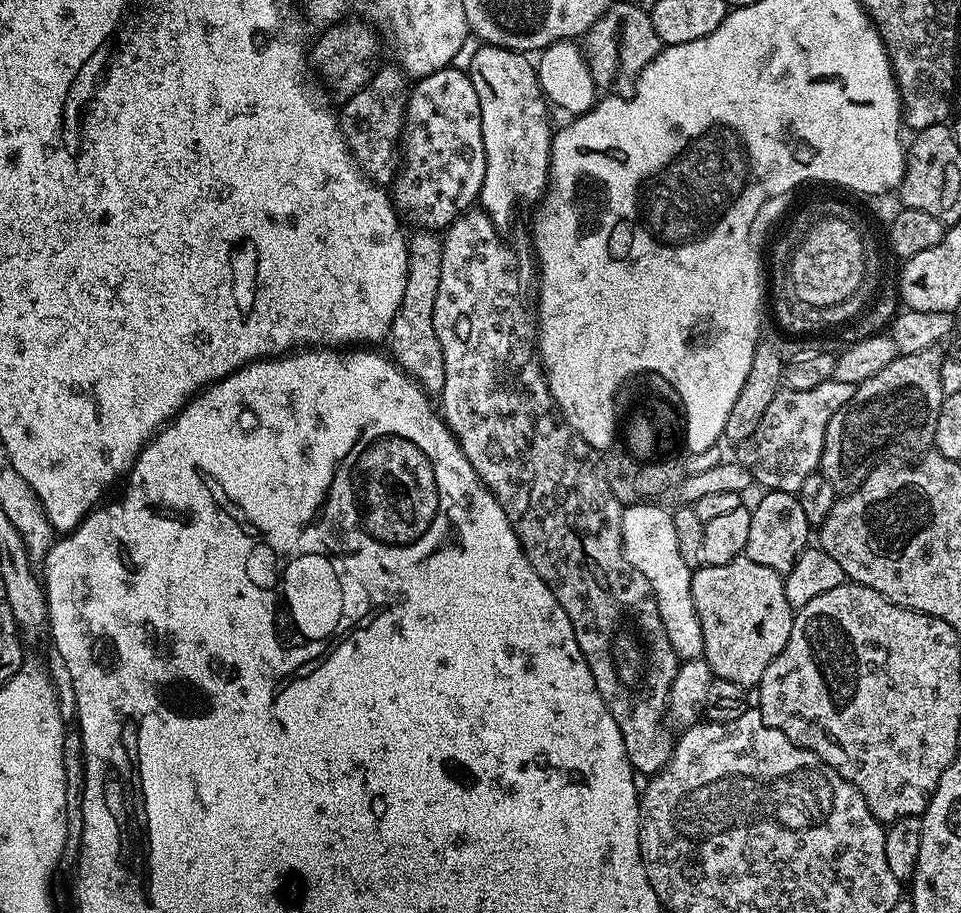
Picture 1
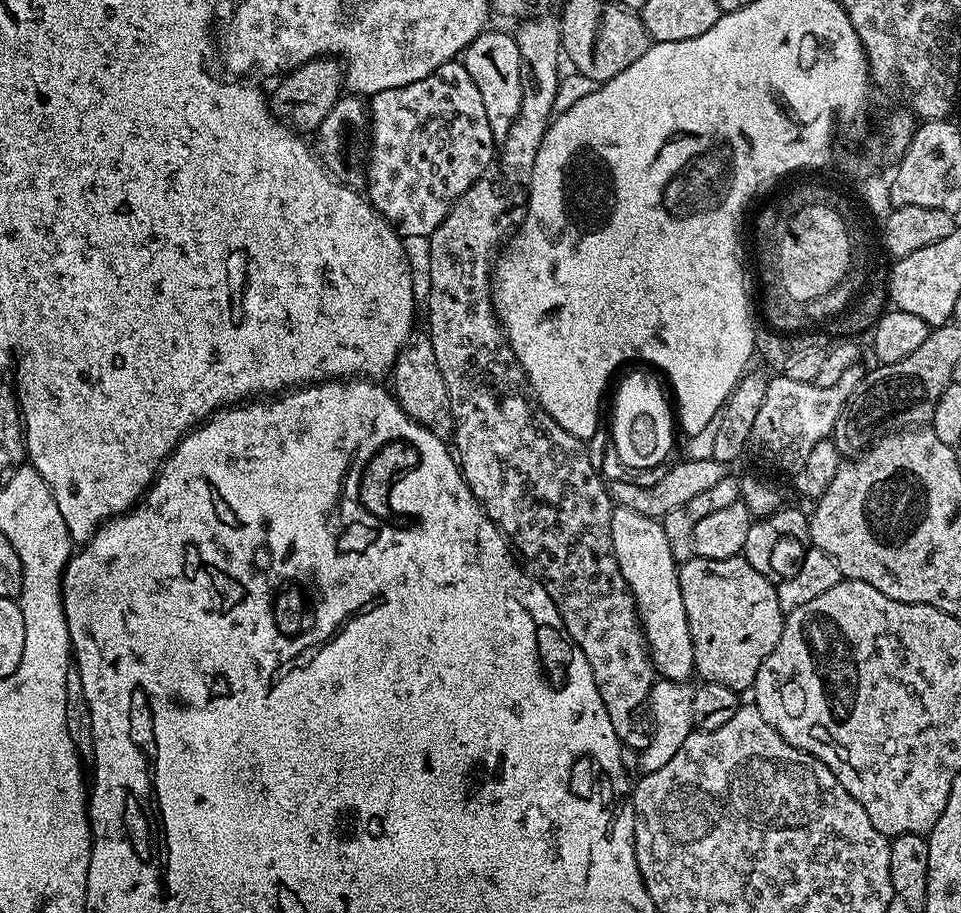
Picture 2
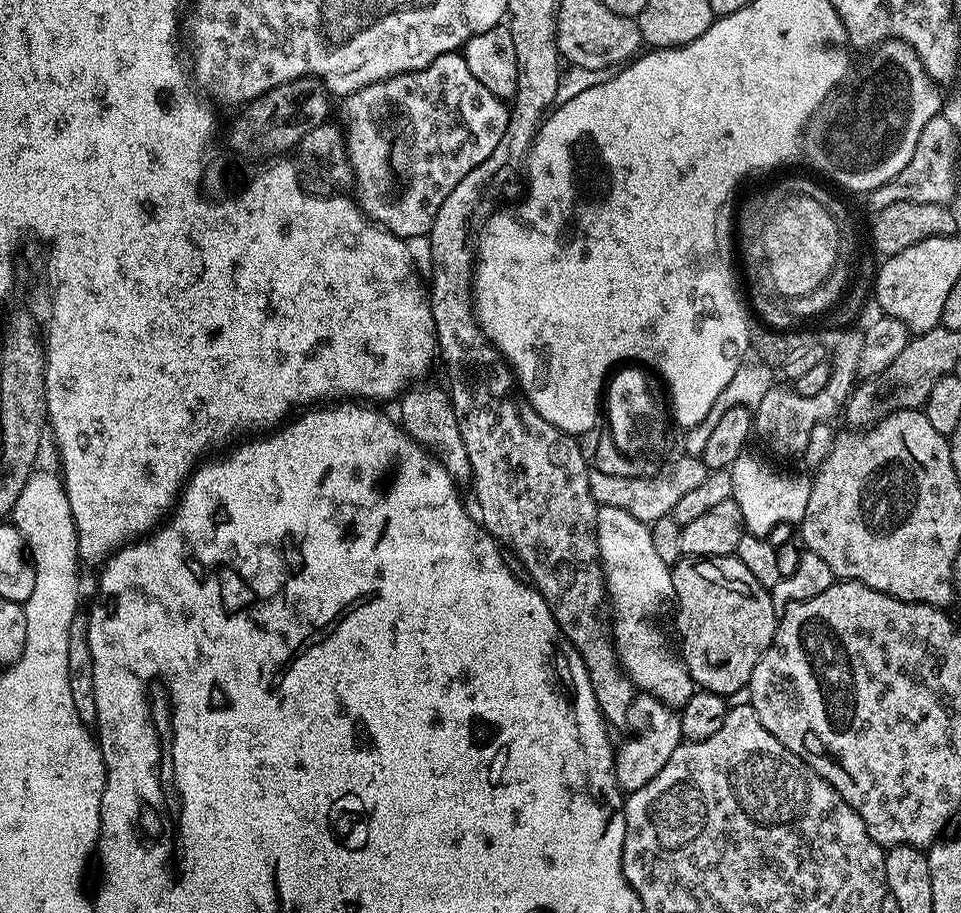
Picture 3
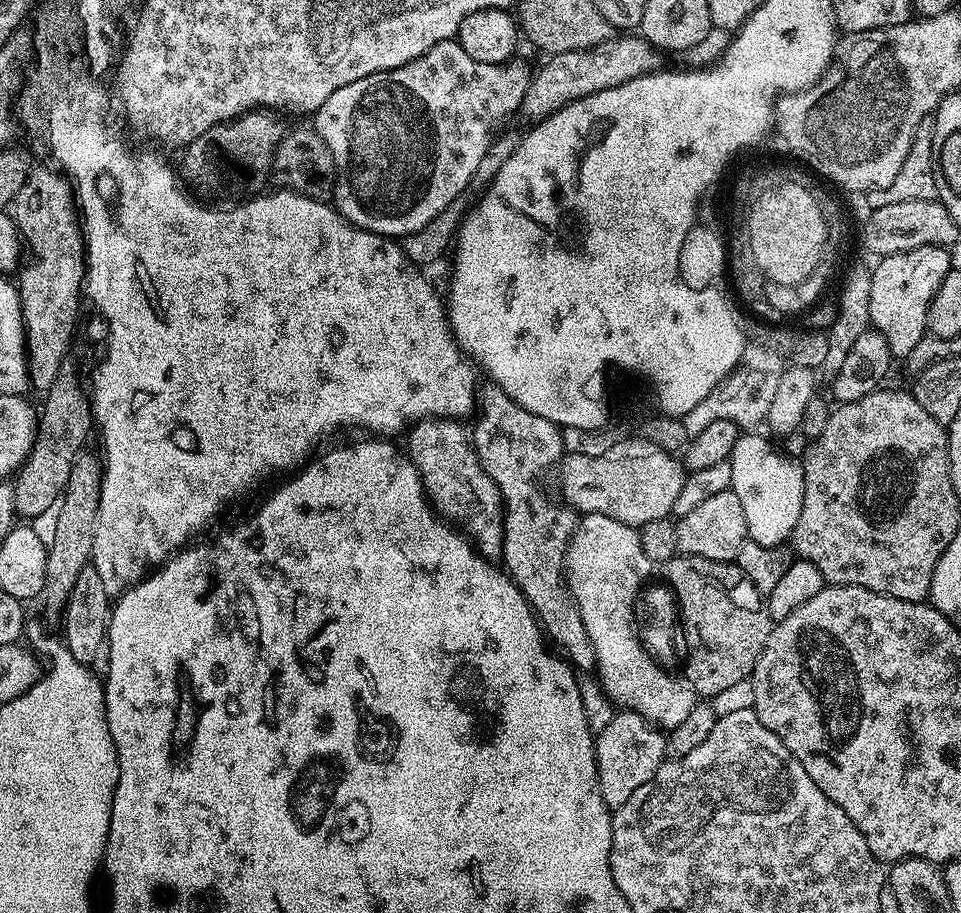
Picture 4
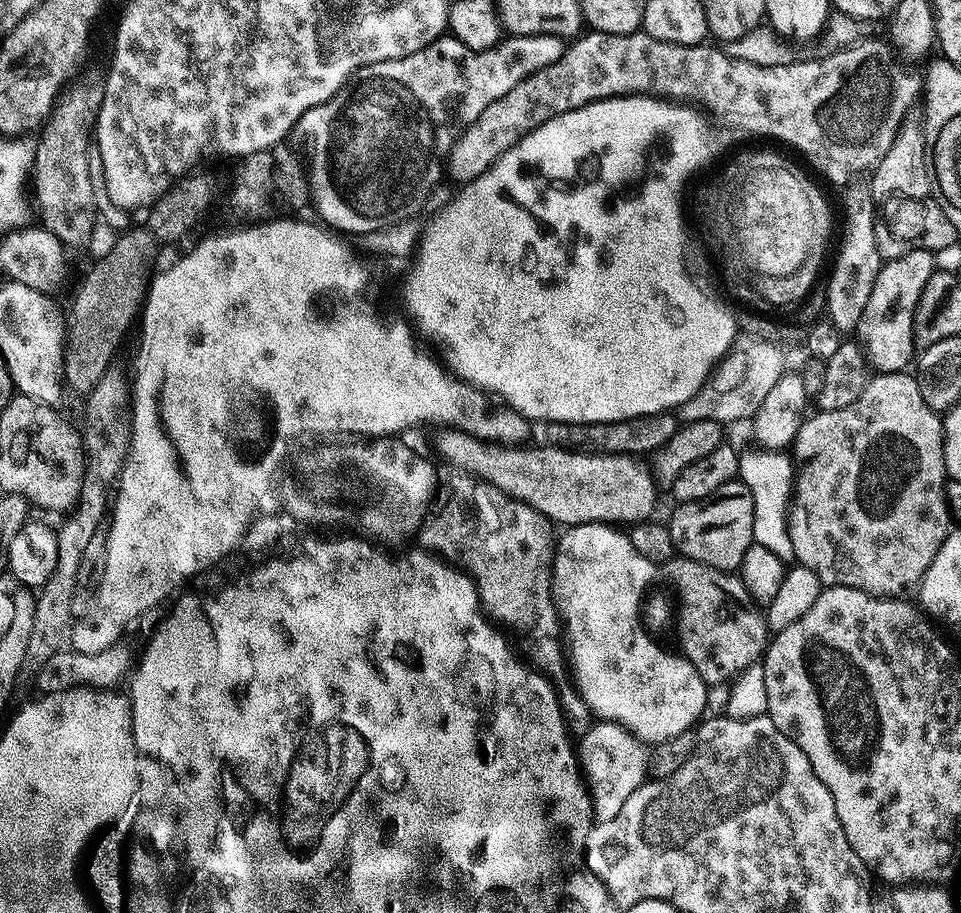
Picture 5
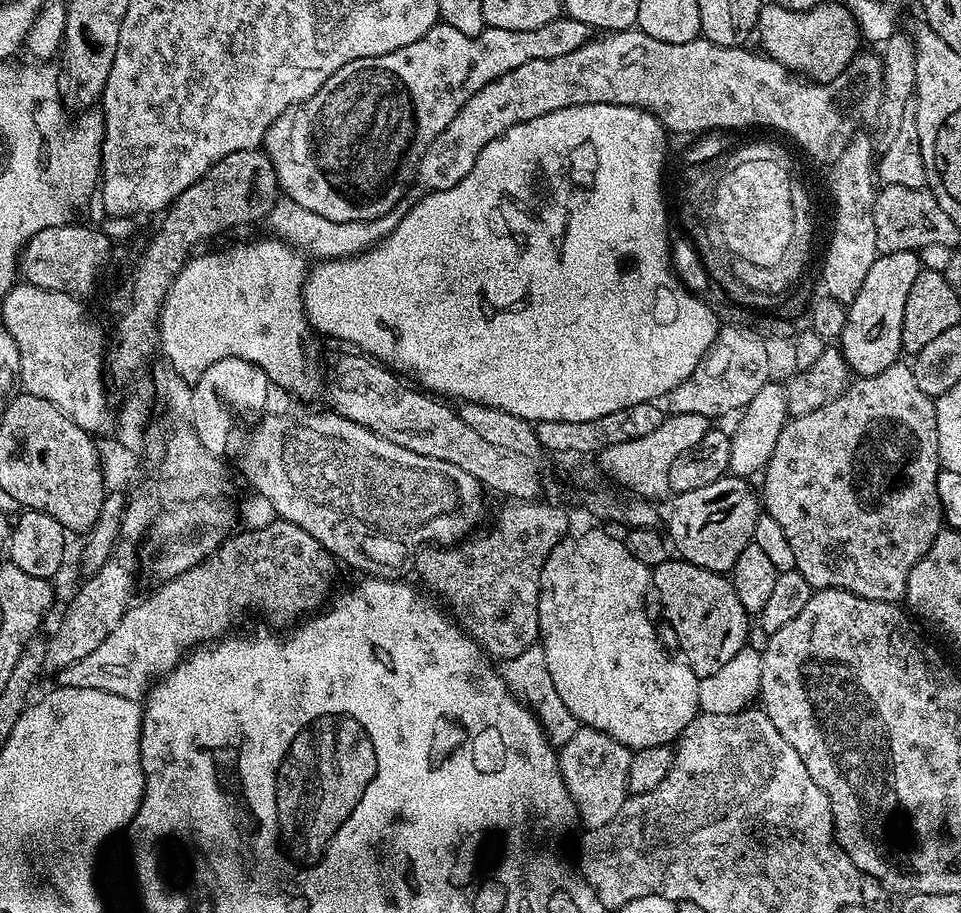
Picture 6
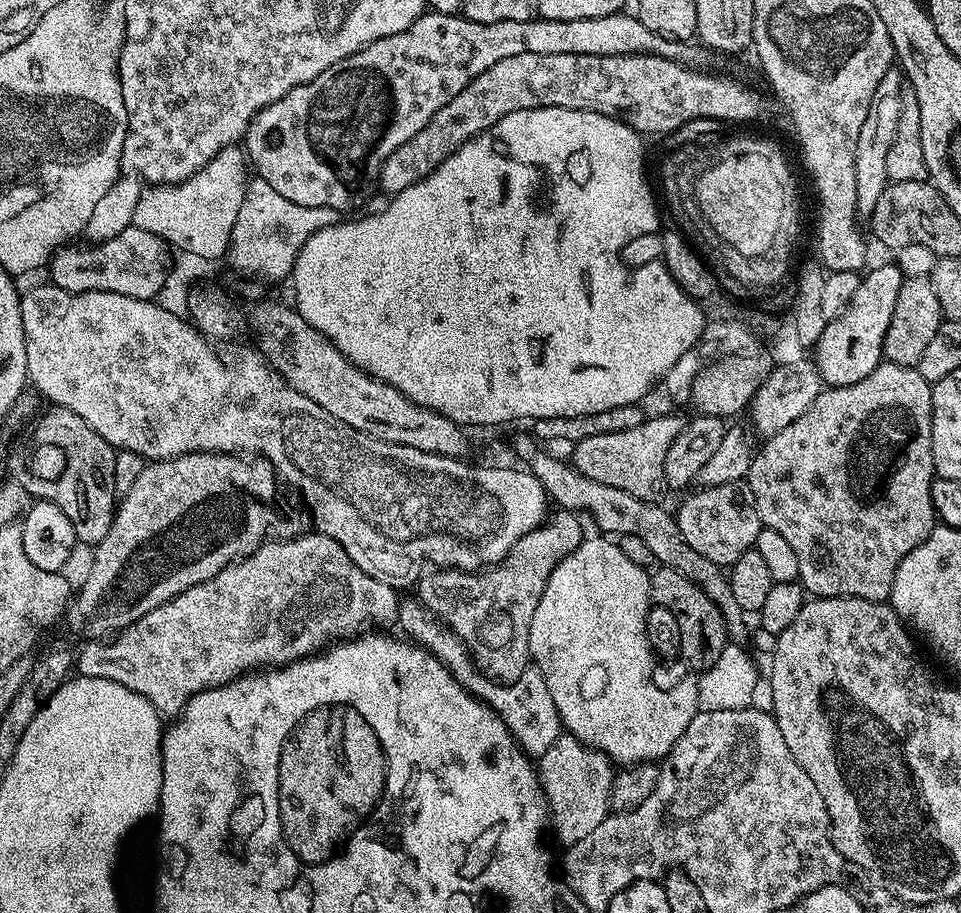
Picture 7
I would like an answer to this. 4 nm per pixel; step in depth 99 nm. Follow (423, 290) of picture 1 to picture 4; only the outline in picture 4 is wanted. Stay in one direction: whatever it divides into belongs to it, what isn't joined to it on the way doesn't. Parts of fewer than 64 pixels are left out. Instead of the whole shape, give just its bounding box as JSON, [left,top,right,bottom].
[406,416,504,558]

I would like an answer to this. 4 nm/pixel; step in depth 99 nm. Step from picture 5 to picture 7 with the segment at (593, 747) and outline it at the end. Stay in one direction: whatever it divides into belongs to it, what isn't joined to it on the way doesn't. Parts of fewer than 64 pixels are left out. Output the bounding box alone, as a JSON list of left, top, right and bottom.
[538,734,614,846]

